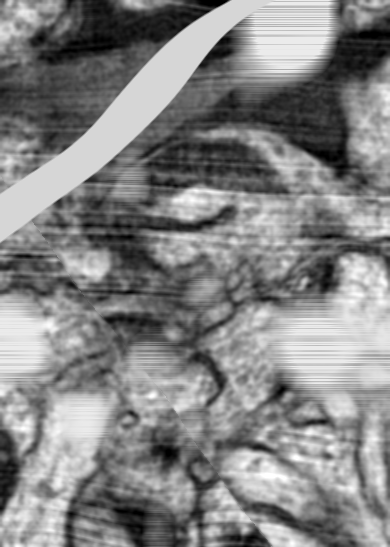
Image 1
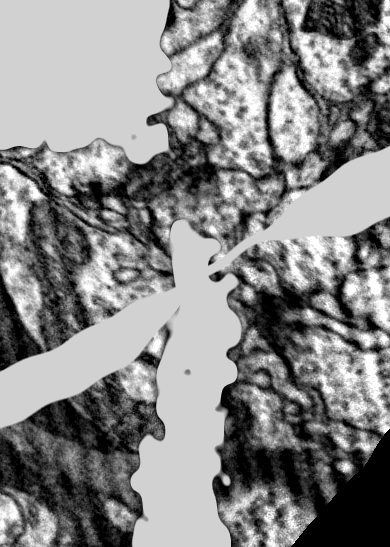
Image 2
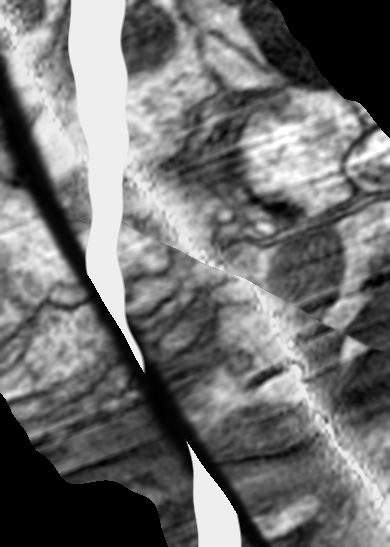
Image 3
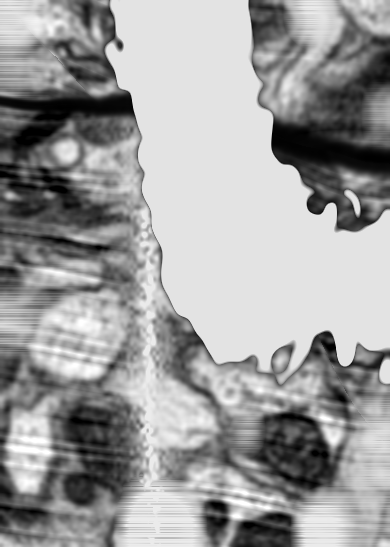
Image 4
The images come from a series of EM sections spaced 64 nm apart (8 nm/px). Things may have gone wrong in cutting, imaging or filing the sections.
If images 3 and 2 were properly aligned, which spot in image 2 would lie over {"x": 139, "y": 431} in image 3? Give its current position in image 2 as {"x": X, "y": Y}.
{"x": 271, "y": 453}

